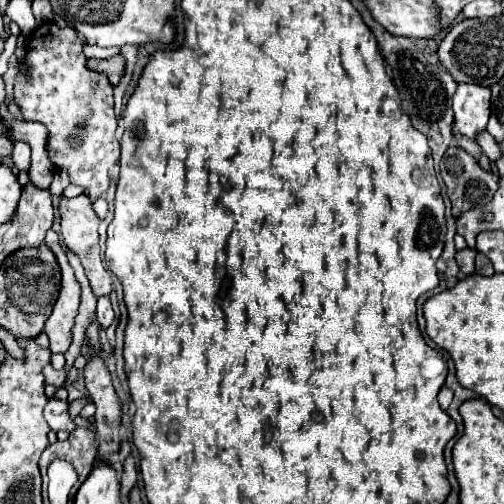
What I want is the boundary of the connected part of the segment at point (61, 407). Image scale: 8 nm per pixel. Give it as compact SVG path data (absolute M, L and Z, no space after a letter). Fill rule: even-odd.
M50 398L44 408L44 418L48 422L48 426L58 432L58 430L66 430L66 432L72 432L76 426L68 414L68 402L60 402L60 400L54 400Z

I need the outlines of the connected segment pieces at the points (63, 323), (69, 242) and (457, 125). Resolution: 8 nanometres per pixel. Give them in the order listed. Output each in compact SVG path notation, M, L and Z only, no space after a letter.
M48 230L44 244L54 252L60 272L62 272L62 288L60 288L60 296L54 304L54 310L44 326L46 336L50 338L50 350L52 354L60 352L64 354L70 346L72 340L72 326L74 326L74 318L78 314L78 304L80 304L80 284L74 278L74 270L68 264L66 252L60 246L58 234L54 230Z
M76 196L76 198L62 198L60 202L60 233L64 238L64 244L80 258L84 272L90 280L90 288L96 296L106 296L112 292L112 278L108 274L108 270L104 268L102 256L100 256L100 246L98 246L98 224L100 218L96 216L96 212L92 210L92 200L88 196Z
M458 84L454 94L454 132L474 138L490 118L490 90L478 84Z

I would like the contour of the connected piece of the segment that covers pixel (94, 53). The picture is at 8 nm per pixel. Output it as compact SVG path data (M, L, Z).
M86 46L84 48L84 54L86 58L110 58L110 56L116 56L120 54L120 48L98 48L98 46Z

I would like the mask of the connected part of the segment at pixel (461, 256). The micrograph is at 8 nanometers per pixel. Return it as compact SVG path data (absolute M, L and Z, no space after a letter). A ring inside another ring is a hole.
M464 248L464 250L456 252L456 262L466 276L474 274L474 256L476 256L474 248Z

